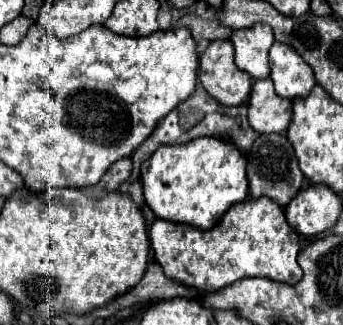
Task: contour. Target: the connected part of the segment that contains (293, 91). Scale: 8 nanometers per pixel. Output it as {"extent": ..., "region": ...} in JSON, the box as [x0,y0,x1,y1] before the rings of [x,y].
{"extent":[269,43,315,99],"region":[[[273,43],[269,51],[271,63],[271,81],[279,97],[295,99],[305,97],[315,85],[315,77],[311,67],[293,51],[293,47],[285,43]]]}

